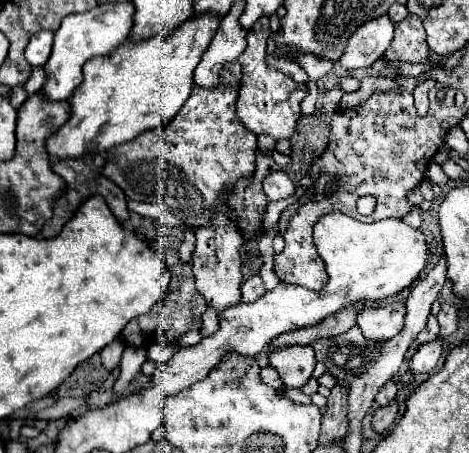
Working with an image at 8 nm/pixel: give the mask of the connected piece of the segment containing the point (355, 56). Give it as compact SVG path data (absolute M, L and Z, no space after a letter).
M380 16L374 20L364 22L358 30L350 36L348 46L340 58L340 64L346 70L358 70L372 66L394 38L394 24L388 16Z

